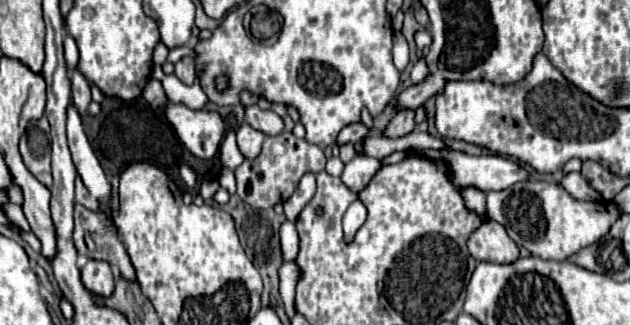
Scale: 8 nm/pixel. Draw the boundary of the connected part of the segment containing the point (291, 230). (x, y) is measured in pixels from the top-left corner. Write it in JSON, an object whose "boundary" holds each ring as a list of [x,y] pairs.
{"boundary":[[[285,222],[279,232],[281,232],[283,258],[285,258],[287,262],[289,262],[289,260],[295,260],[295,258],[297,258],[297,252],[299,252],[299,236],[297,236],[295,224],[293,224],[293,222]]]}

